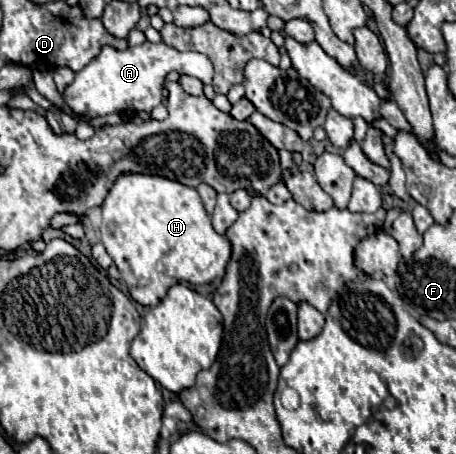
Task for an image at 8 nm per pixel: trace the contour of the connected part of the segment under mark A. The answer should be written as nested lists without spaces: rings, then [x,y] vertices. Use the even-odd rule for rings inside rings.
[[[142,43],[138,47],[128,47],[116,51],[104,47],[100,55],[76,73],[68,89],[62,91],[62,99],[74,113],[88,113],[92,117],[124,113],[128,111],[152,111],[162,103],[162,85],[168,73],[186,73],[198,77],[202,83],[212,81],[212,63],[208,57],[196,51],[178,51],[164,43]]]

